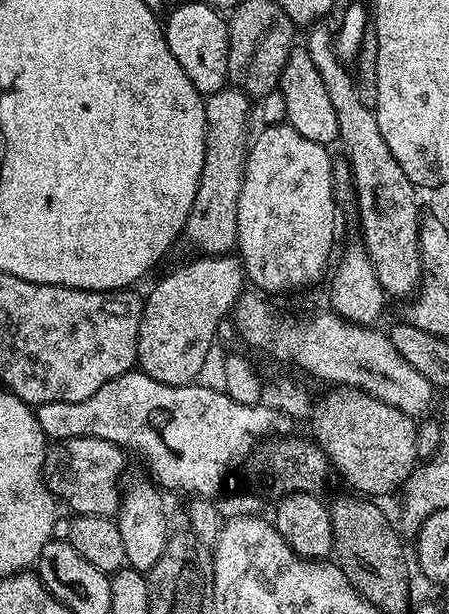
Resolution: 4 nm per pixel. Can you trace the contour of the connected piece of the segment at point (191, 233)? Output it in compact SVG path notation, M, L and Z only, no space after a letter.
M226 87L205 97L205 154L203 171L199 175L199 191L195 191L195 203L191 203L189 218L185 224L184 240L198 245L205 255L225 255L237 243L237 216L239 195L245 178L245 161L249 157L251 132L249 133L249 105L251 98L236 87Z

